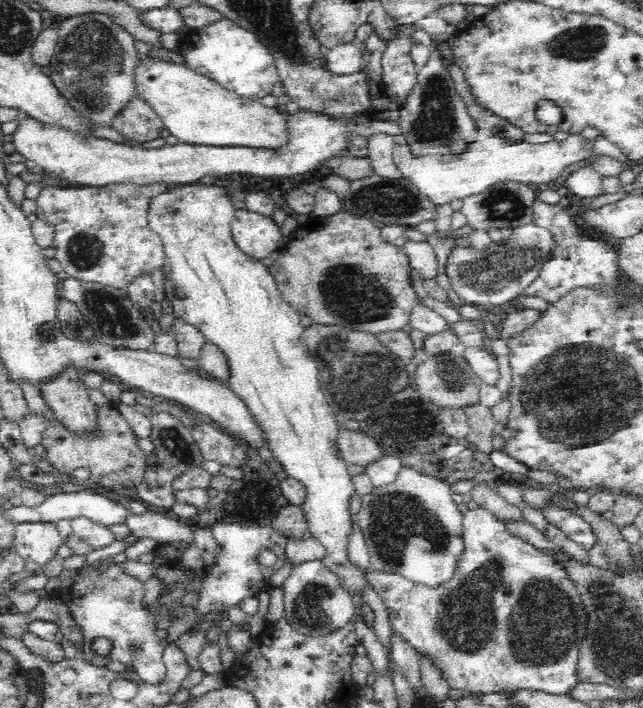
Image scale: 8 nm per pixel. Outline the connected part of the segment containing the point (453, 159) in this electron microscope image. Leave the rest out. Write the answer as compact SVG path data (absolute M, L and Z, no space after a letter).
M581 133L571 134L562 142L553 139L536 144L524 140L514 143L500 137L483 138L471 142L461 153L443 155L414 154L400 134L393 136L393 141L393 161L400 176L431 200L435 207L474 196L498 182L522 182L536 188L552 185L566 167L585 159L594 150L593 142Z

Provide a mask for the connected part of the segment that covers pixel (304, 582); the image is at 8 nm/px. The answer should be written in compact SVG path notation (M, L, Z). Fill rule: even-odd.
M322 560L294 565L281 587L284 589L284 616L294 629L302 634L327 635L352 621L356 614L352 592L344 589L342 579L330 570L330 567L324 565Z

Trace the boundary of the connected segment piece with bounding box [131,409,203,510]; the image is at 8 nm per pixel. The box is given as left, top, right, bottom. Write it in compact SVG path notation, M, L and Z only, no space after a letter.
M159 409L153 412L150 418L152 425L150 440L154 444L154 452L146 458L146 462L148 462L146 480L135 486L131 495L144 504L151 504L160 510L161 508L170 508L175 503L172 480L191 466L201 466L203 456L192 436L191 429L185 427L177 417Z

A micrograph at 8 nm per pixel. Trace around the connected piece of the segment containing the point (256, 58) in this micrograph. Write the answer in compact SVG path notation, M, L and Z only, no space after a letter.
M222 18L204 28L191 29L180 39L179 53L184 65L200 74L210 77L230 92L250 100L259 100L271 94L274 84L280 80L275 58L258 37L249 30Z

